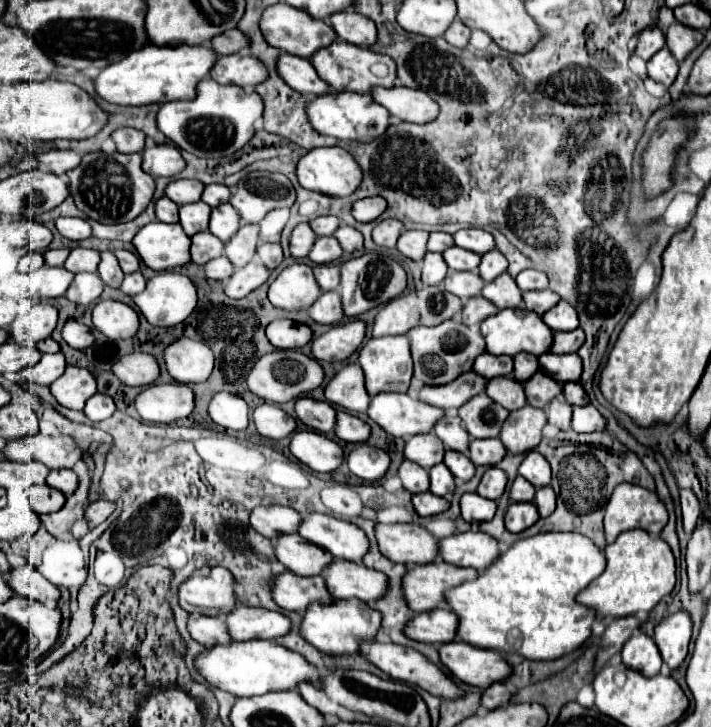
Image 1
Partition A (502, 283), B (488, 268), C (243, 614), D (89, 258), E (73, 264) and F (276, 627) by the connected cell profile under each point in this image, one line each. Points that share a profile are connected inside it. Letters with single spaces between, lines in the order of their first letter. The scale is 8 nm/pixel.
A
B
C F
D E

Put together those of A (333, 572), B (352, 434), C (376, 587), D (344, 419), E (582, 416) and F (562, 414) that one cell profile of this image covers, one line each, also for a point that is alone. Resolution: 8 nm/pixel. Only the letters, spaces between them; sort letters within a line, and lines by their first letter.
A C
B D
E
F

